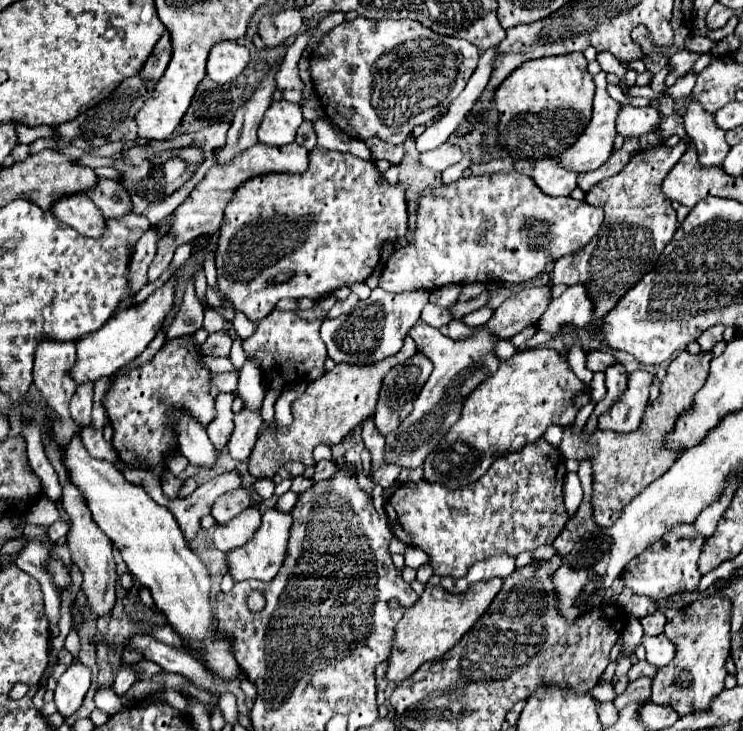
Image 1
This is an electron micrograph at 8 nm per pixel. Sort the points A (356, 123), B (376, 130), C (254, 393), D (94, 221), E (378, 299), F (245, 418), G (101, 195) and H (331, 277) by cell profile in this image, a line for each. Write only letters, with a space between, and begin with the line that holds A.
A B
C
D
E
F
G
H

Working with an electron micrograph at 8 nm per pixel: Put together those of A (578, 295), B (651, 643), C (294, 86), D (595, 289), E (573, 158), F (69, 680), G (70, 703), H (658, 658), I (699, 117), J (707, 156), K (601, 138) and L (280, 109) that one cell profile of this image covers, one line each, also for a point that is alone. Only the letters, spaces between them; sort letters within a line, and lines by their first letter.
A
B H
C
D
E K
F G
I J
L

